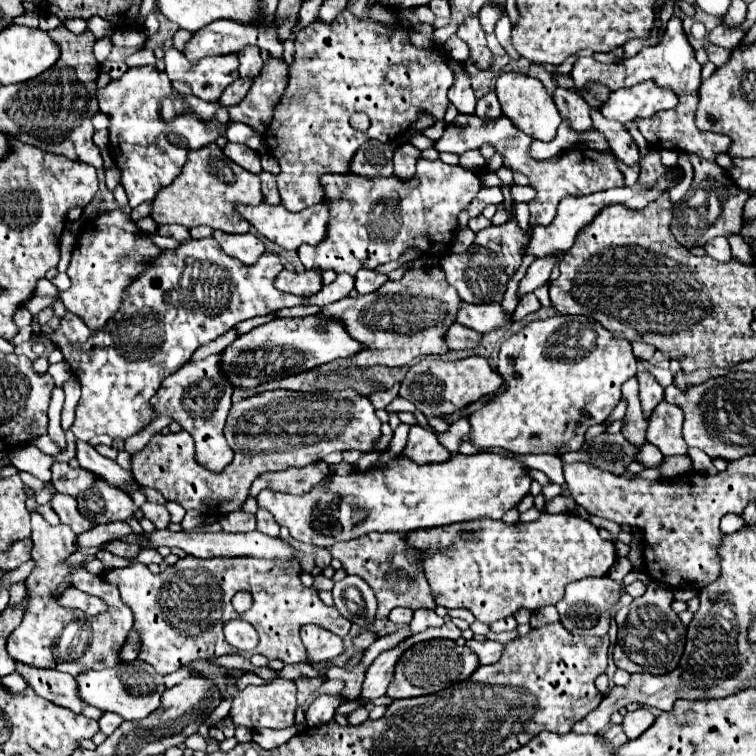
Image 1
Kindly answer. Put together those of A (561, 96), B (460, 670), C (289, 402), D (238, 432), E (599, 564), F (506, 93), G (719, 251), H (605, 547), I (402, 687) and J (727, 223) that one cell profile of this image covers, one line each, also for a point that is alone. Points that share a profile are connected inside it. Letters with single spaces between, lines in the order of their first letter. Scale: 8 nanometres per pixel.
A
B I
C D
E H
F
G
J

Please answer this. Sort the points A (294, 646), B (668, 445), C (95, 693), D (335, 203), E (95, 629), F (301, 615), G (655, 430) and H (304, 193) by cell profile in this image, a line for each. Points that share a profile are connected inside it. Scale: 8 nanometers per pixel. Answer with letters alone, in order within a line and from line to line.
A F
B G
C
D
E
H

